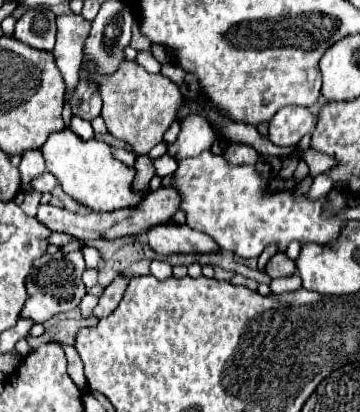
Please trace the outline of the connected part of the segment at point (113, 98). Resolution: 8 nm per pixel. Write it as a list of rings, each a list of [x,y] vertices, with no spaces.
[[[124,60],[118,72],[110,78],[102,78],[100,84],[100,94],[104,100],[102,118],[110,134],[128,142],[136,154],[148,154],[156,144],[160,144],[164,132],[184,106],[184,96],[172,80],[160,74],[148,74],[142,66],[130,60]]]

